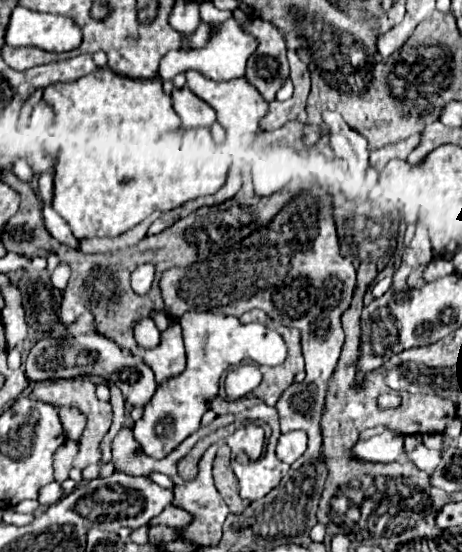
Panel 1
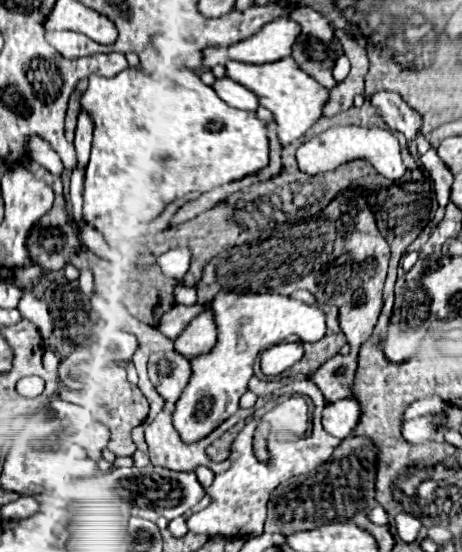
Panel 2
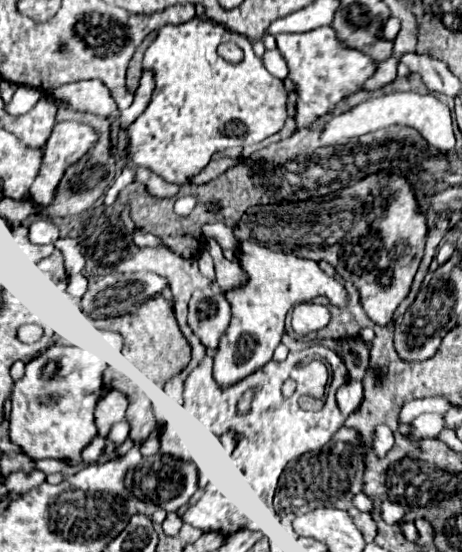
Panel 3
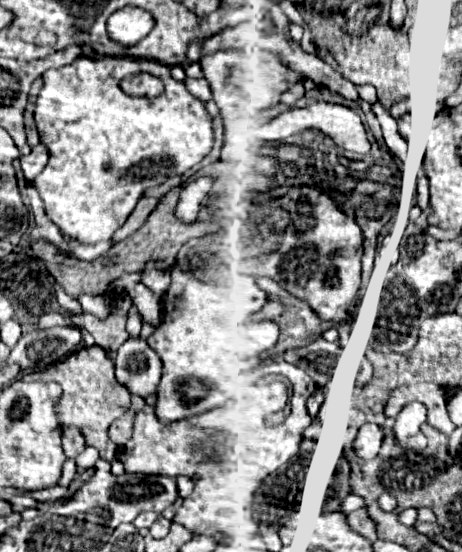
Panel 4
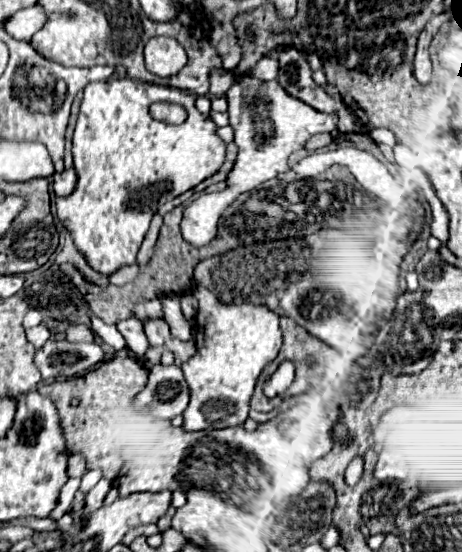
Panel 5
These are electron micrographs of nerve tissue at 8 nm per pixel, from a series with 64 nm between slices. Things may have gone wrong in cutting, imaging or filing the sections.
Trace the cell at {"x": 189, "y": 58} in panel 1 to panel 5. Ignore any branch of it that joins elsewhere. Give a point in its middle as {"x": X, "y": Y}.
{"x": 267, "y": 69}

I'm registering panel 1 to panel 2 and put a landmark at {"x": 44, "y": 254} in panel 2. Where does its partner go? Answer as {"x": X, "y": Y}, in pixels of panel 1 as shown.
{"x": 7, "y": 246}

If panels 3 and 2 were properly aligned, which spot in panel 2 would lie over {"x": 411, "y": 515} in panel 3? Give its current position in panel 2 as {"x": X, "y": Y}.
{"x": 422, "y": 525}

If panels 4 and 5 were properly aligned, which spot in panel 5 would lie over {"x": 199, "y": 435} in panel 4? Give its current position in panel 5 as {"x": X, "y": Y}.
{"x": 209, "y": 452}

